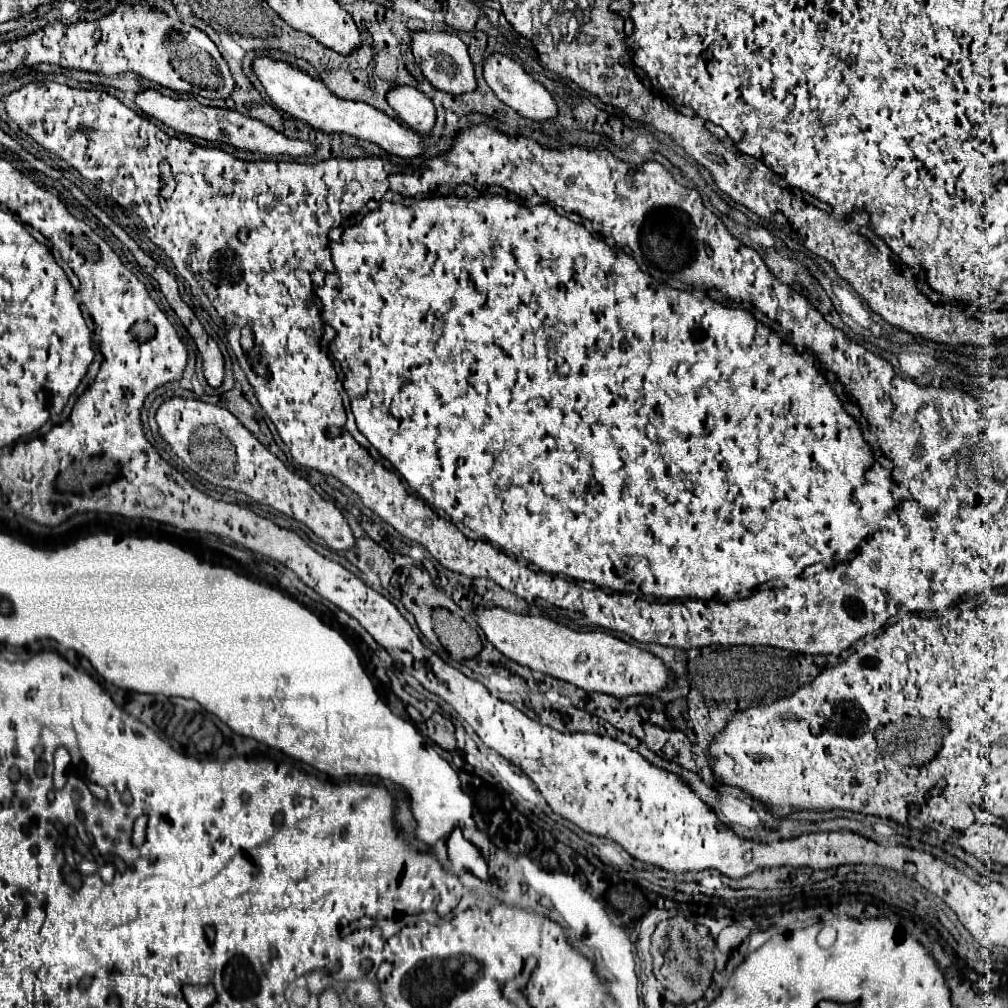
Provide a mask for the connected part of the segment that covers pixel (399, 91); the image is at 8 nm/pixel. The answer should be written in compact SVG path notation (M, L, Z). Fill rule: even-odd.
M395 85L385 95L387 103L403 123L419 133L429 133L435 123L435 107L427 95L409 85Z

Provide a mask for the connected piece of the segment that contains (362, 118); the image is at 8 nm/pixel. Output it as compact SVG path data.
M257 57L251 63L251 69L255 77L261 81L265 93L269 99L285 113L289 113L293 119L305 121L311 127L325 131L325 133L345 133L353 135L357 139L373 141L387 153L399 155L399 157L415 157L419 155L421 149L421 137L413 131L407 131L401 123L385 115L383 111L361 103L361 101L347 101L337 95L333 95L319 79L309 77L303 69L293 67L287 61L281 59L269 59L269 57Z

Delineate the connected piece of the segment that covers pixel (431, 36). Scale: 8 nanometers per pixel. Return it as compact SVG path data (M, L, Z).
M411 31L411 47L417 65L421 67L423 75L429 79L429 83L441 91L459 95L465 91L475 89L475 75L473 75L473 63L469 59L465 43L455 33L433 33L433 31Z

